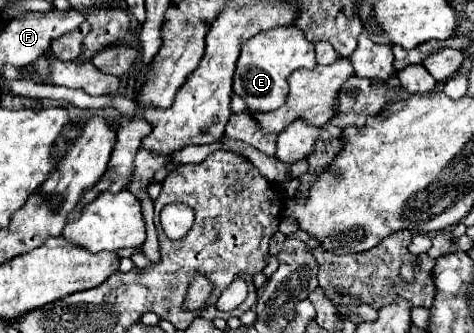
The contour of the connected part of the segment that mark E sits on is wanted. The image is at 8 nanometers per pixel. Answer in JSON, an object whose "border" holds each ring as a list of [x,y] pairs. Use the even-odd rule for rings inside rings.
{"border":[[[295,25],[267,29],[243,43],[237,71],[233,77],[233,91],[245,101],[249,111],[273,111],[285,103],[285,97],[289,93],[287,77],[297,69],[313,69],[315,65],[317,61],[313,43],[309,43]]]}

